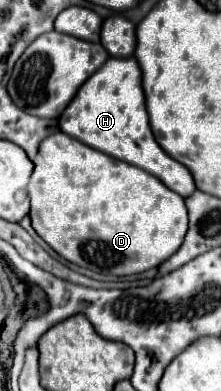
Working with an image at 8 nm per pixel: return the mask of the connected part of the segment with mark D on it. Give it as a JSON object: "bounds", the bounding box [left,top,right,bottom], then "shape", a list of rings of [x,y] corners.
{"bounds":[28,132,188,276],"shape":[[[54,132],[40,144],[28,196],[32,204],[29,217],[38,236],[68,262],[90,270],[100,268],[100,274],[128,276],[160,266],[180,248],[188,230],[188,212],[182,196],[142,168],[94,150],[64,132]]]}

